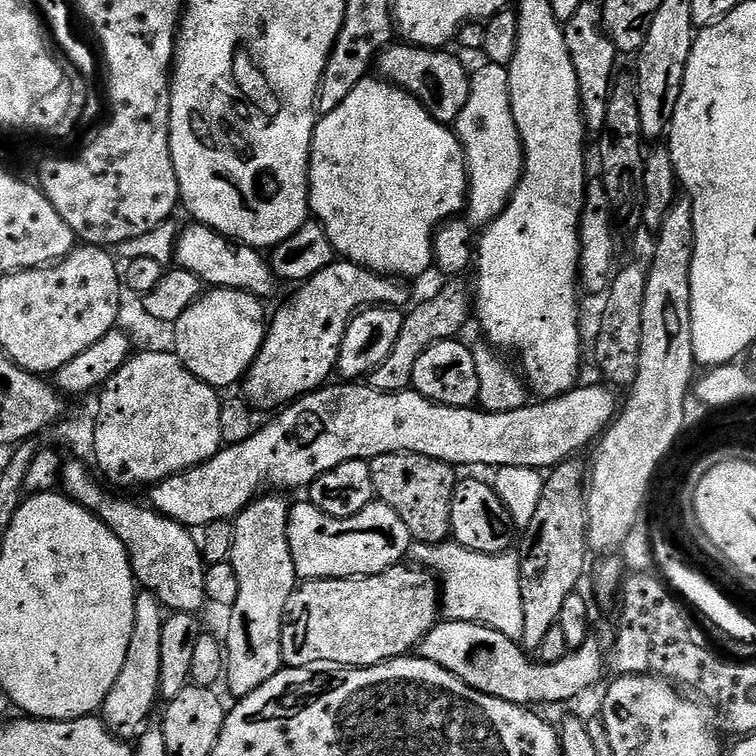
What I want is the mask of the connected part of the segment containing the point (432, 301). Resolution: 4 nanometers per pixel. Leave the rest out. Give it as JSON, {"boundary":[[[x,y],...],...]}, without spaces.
{"boundary":[[[456,278],[445,283],[448,285],[441,292],[434,293],[429,300],[422,301],[416,309],[413,307],[405,315],[402,330],[398,334],[398,342],[394,342],[394,350],[390,350],[390,358],[386,358],[386,362],[382,362],[382,366],[378,366],[378,370],[374,370],[371,376],[367,377],[368,387],[379,392],[409,391],[412,388],[414,362],[422,358],[425,350],[438,342],[461,335],[459,332],[467,326],[468,316],[470,320],[474,312],[474,296],[469,285],[467,288],[464,282],[463,279]]]}

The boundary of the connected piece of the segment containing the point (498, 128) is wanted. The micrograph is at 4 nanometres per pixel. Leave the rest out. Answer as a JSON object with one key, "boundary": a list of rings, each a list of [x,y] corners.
{"boundary":[[[484,62],[477,72],[471,73],[470,98],[466,98],[466,106],[462,106],[462,114],[458,114],[454,125],[456,137],[466,154],[468,167],[468,203],[466,219],[473,230],[483,230],[501,216],[524,174],[524,147],[518,134],[518,126],[514,122],[514,114],[510,106],[510,78],[508,69],[503,64]]]}

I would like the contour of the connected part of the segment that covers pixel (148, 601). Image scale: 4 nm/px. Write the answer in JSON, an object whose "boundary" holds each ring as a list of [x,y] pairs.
{"boundary":[[[147,590],[137,591],[134,602],[134,634],[130,634],[130,646],[126,646],[126,662],[122,662],[118,682],[110,686],[110,694],[106,694],[102,709],[106,727],[118,730],[121,737],[139,737],[149,723],[148,715],[156,708],[162,678],[162,626],[165,619],[166,609],[158,597]]]}

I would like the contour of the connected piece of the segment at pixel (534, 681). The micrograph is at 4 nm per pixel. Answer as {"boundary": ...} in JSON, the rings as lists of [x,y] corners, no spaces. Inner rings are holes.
{"boundary":[[[441,619],[422,638],[418,645],[418,656],[421,660],[429,660],[442,666],[450,674],[454,674],[466,686],[478,690],[482,694],[490,694],[494,698],[502,698],[511,704],[537,706],[536,704],[564,704],[583,692],[588,692],[604,676],[604,652],[596,638],[589,638],[580,648],[569,651],[558,662],[541,664],[534,662],[533,657],[513,637],[502,634],[485,624],[462,622],[461,620]]]}

